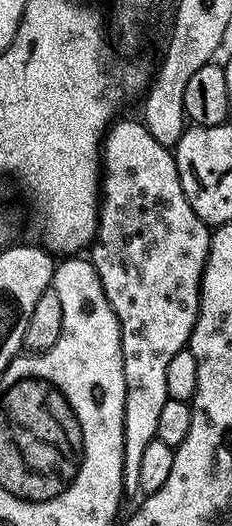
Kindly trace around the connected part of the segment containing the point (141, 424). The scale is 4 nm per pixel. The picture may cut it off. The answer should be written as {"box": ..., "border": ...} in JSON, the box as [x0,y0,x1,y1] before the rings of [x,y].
{"box":[89,119,212,489],"border":[[[116,119],[108,127],[101,149],[101,195],[99,222],[89,248],[91,265],[101,278],[105,298],[117,314],[121,326],[121,354],[125,370],[125,450],[123,451],[123,486],[138,489],[137,473],[145,446],[156,440],[157,422],[167,401],[165,366],[191,342],[191,331],[199,313],[199,287],[203,281],[212,229],[189,206],[175,165],[175,154],[149,134],[142,119]]]}

